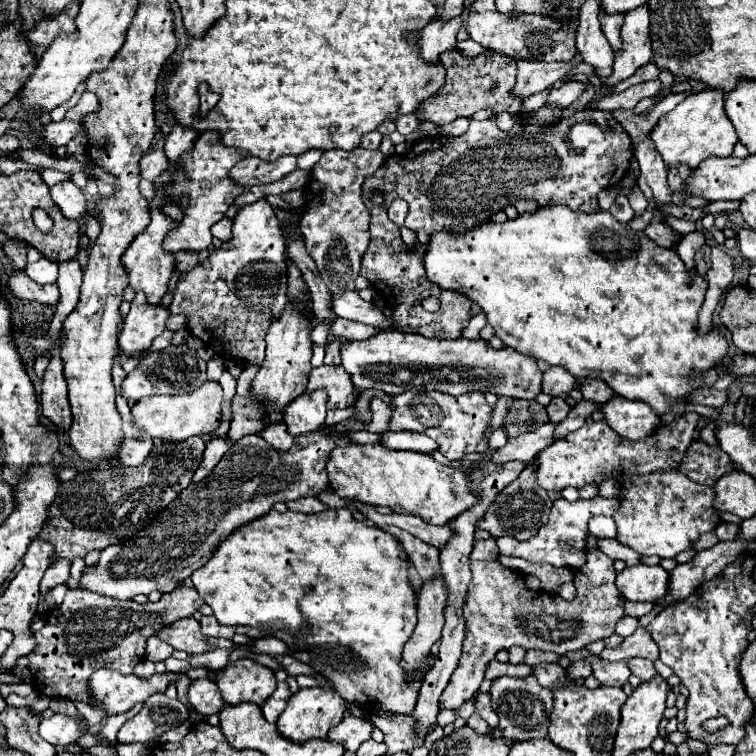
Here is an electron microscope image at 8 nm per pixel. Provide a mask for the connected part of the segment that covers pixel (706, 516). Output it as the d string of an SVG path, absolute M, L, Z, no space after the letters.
M668 469L644 477L628 479L620 489L620 509L612 515L618 525L618 541L640 555L676 557L692 547L702 533L720 525L720 515L712 507L714 489L694 483L684 473Z

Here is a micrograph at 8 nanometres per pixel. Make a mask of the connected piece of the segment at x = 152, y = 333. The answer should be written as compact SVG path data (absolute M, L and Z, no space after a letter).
M136 293L130 313L124 319L124 329L118 337L120 355L132 357L134 353L144 353L150 349L152 341L166 329L166 319L170 311L162 305L148 305L144 293Z

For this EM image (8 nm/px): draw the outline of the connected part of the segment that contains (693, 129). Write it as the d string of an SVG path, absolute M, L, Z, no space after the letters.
M704 89L690 93L676 109L660 117L650 133L656 151L662 155L666 167L688 165L692 171L708 157L730 157L738 141L730 119L724 113L724 93L720 89Z

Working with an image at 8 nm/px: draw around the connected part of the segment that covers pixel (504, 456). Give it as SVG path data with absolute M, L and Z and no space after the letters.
M546 423L542 427L538 427L536 431L530 433L520 433L518 437L508 439L508 443L496 451L492 451L492 455L486 461L496 461L496 463L508 463L508 461L524 461L528 463L536 453L540 453L540 449L546 449L548 445L552 445L554 439L554 425Z

